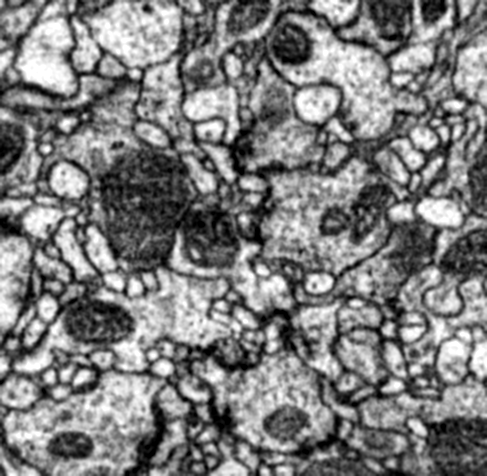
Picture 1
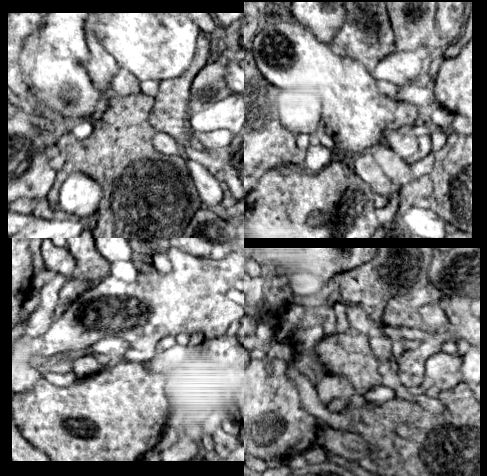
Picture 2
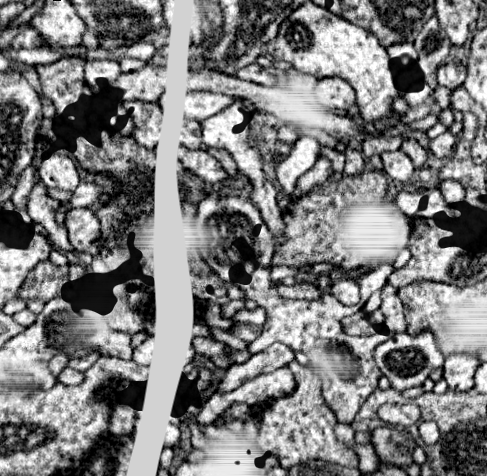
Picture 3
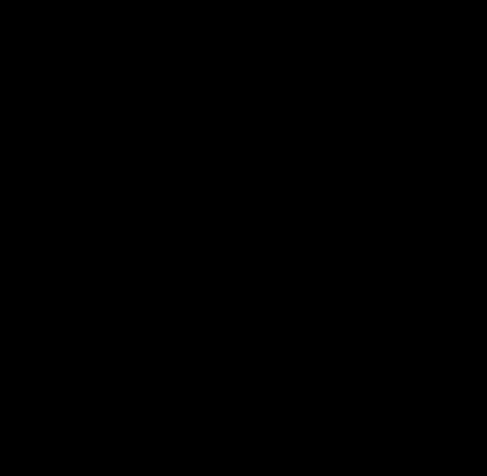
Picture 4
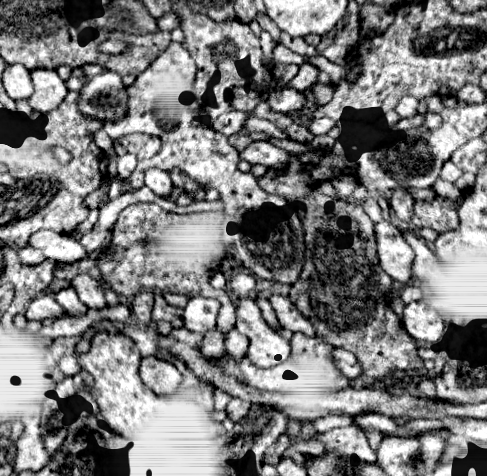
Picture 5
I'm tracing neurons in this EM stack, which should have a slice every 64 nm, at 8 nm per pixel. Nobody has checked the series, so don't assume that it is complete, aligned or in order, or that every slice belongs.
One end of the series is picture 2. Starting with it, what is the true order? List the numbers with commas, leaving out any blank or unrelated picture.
2, 1, 5, 3

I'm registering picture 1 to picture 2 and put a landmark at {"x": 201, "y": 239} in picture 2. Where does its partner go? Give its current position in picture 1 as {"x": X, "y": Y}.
{"x": 189, "y": 259}

